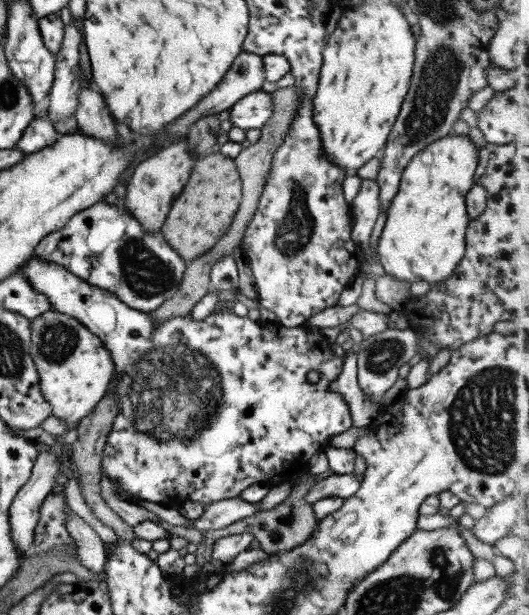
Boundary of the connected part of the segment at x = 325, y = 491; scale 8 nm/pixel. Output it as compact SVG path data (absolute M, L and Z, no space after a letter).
M332 474L314 482L304 495L306 503L312 505L314 502L326 497L340 497L342 499L351 497L359 488L356 475L352 474Z

